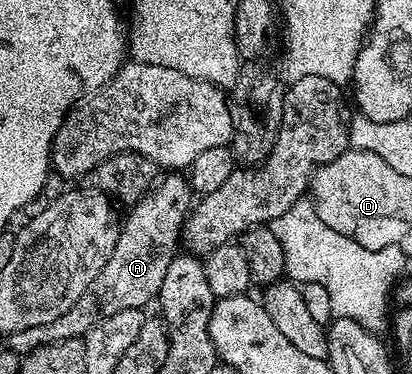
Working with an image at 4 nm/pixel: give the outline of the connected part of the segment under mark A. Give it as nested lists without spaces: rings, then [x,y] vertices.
[[[182,174],[163,175],[150,191],[145,192],[141,199],[127,211],[130,213],[121,221],[116,246],[108,262],[104,262],[104,270],[96,274],[89,290],[80,294],[80,298],[76,298],[72,310],[67,310],[65,314],[60,314],[60,318],[56,318],[52,326],[52,332],[55,332],[53,335],[59,340],[76,340],[85,337],[86,331],[94,327],[103,316],[111,316],[120,310],[129,308],[145,309],[146,303],[149,300],[151,303],[157,297],[160,286],[164,282],[164,274],[168,274],[168,266],[179,251],[182,225],[190,215],[195,200],[196,193],[190,187],[189,179]]]

